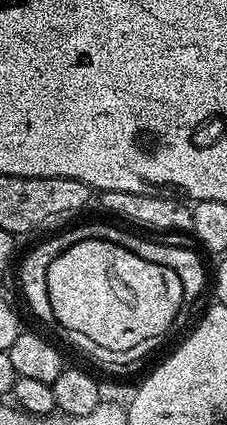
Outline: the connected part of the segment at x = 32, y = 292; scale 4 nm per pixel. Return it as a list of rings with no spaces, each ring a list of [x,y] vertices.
[[[76,225],[73,229],[68,229],[65,233],[60,233],[57,237],[52,237],[49,241],[44,241],[36,250],[33,251],[33,261],[24,261],[20,265],[20,289],[24,292],[24,297],[28,300],[28,305],[32,308],[32,313],[40,321],[46,323],[52,321],[52,308],[50,307],[50,295],[46,287],[46,275],[50,271],[50,263],[62,255],[62,251],[66,251],[70,247],[74,247],[74,243],[82,243],[86,239],[102,239],[110,243],[118,243],[122,247],[126,247],[126,251],[134,251],[134,255],[138,255],[142,259],[152,259],[156,262],[168,262],[172,270],[179,273],[180,278],[184,280],[184,290],[187,290],[186,301],[188,303],[195,302],[200,292],[206,289],[206,273],[204,277],[204,261],[201,254],[198,253],[192,257],[195,248],[190,247],[187,253],[179,253],[176,246],[173,250],[164,250],[162,242],[157,241],[155,245],[146,244],[147,236],[141,235],[136,231],[128,231],[132,233],[123,233],[119,229],[121,226],[116,225]]]

